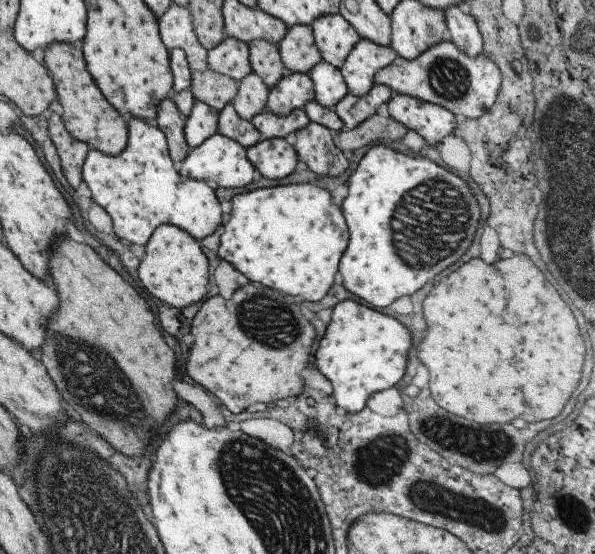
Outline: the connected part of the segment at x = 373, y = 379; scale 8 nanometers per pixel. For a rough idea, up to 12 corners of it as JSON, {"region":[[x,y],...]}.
{"region":[[359,299],[333,307],[316,367],[358,413],[398,386],[411,331]]}

